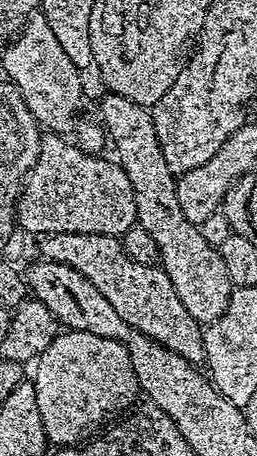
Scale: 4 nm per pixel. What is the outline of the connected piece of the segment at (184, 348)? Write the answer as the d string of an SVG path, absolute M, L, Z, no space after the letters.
M56 234L47 236L41 241L41 259L60 262L64 266L72 266L112 306L116 314L128 322L136 330L140 330L148 338L168 346L168 350L176 350L180 358L188 358L188 362L198 366L205 361L206 351L202 345L203 325L184 310L184 302L176 294L172 282L168 282L168 274L160 266L141 265L134 262L127 252L123 251L121 239L104 234Z

